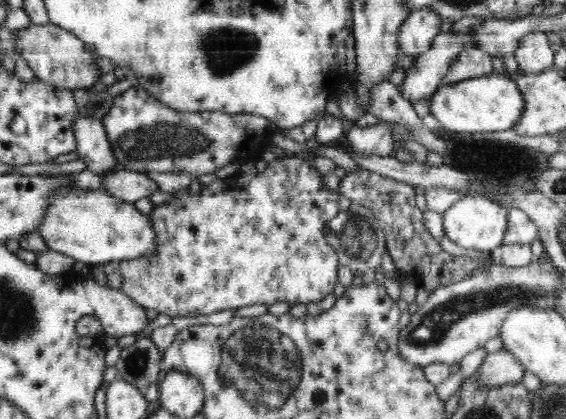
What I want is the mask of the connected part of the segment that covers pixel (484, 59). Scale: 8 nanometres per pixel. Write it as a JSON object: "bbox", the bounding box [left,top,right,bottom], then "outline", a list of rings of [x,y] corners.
{"bbox":[441,48,494,84],"outline":[[[477,48],[469,49],[458,54],[458,60],[441,79],[441,84],[457,84],[463,80],[479,79],[494,73],[493,56]]]}

